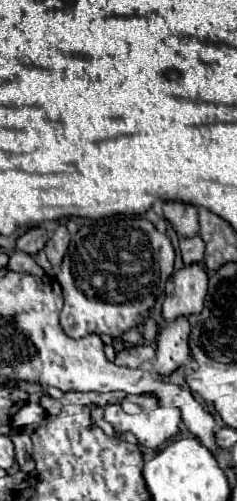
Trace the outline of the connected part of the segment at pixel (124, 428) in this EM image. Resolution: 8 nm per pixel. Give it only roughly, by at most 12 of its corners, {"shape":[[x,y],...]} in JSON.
{"shape":[[105,408],[105,420],[157,448],[179,432],[177,408],[125,414]]}

